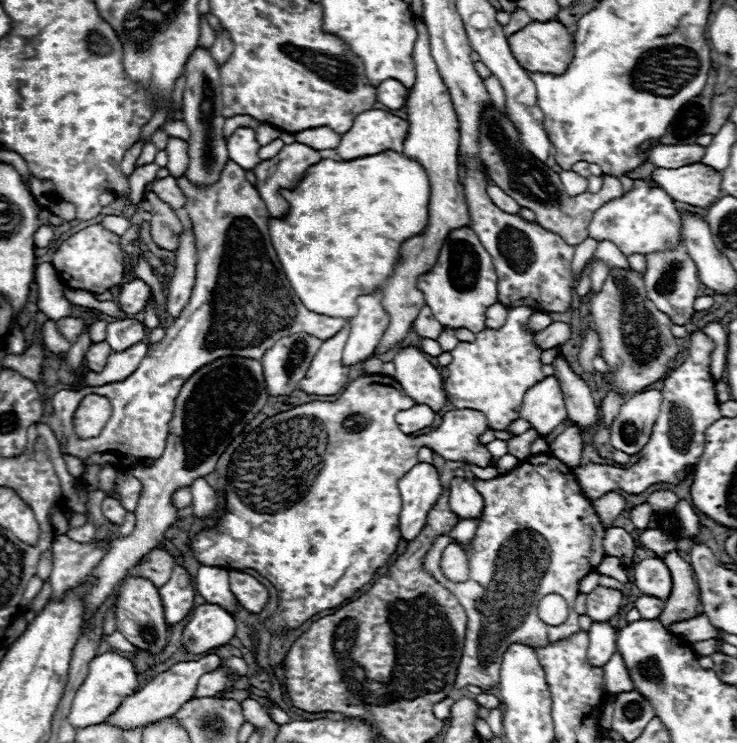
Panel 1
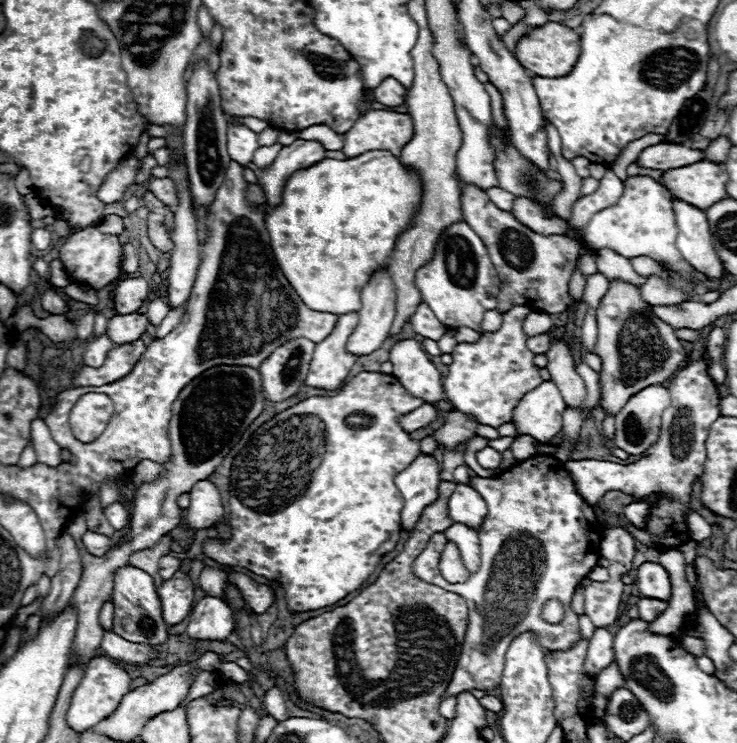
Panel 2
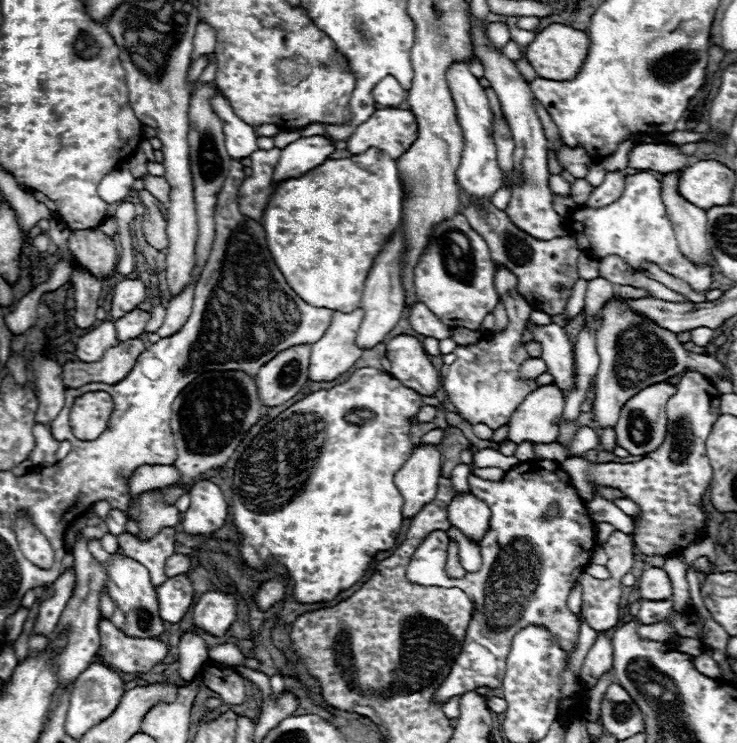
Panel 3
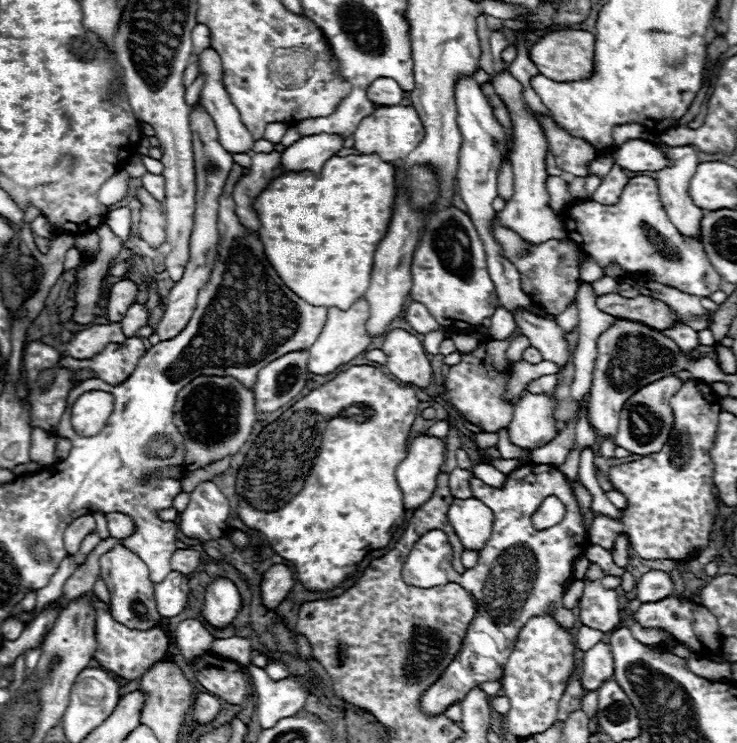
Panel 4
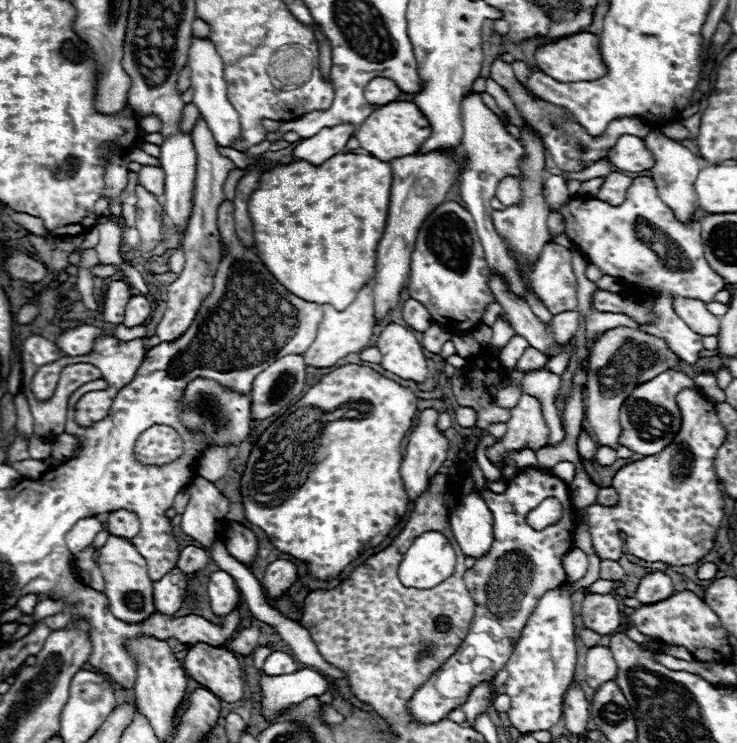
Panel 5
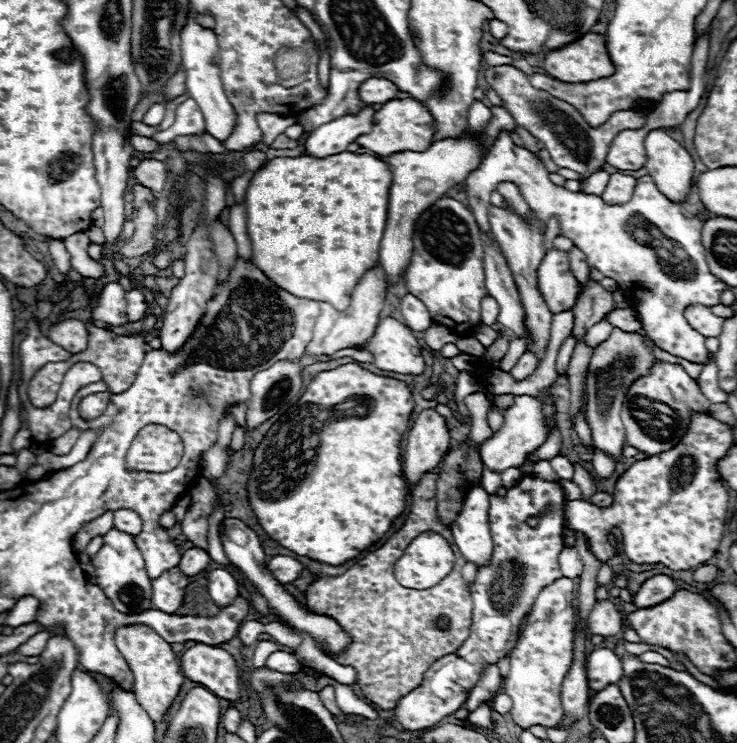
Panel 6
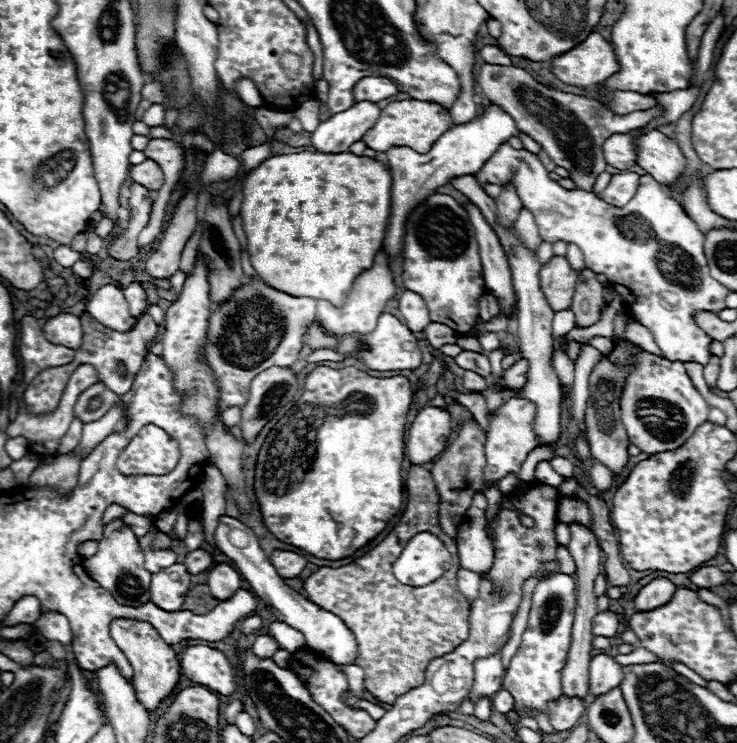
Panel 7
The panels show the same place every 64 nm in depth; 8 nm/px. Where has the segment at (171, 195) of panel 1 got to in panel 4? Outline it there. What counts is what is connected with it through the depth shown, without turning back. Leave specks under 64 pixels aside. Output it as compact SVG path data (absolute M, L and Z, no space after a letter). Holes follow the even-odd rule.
M146 172L142 178L142 188L146 188L158 202L164 200L164 176L162 174L152 174L152 172Z

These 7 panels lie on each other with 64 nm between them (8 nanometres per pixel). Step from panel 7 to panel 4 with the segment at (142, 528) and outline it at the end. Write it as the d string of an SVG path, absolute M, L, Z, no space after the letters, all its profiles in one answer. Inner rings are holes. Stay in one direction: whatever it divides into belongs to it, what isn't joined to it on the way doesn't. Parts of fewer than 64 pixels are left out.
M108 512L106 514L106 520L108 520L108 530L110 530L110 536L122 540L122 538L128 538L134 534L134 520L128 516L128 514L122 514L122 512Z

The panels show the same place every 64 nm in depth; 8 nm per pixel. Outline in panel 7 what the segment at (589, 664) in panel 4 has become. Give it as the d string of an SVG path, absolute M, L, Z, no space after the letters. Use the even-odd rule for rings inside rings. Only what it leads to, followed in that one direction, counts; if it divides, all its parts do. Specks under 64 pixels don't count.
M610 654L594 656L590 660L590 682L588 682L590 694L600 696L600 694L606 694L612 688L620 686L620 680L622 680L620 668L622 666L616 664Z

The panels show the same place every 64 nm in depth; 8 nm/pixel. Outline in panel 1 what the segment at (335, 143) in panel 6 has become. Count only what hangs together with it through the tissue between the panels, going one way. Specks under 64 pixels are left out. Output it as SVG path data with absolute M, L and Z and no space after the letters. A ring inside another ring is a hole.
M294 142L286 144L272 160L260 162L256 168L252 168L258 178L256 188L272 218L284 216L284 212L288 212L288 202L282 198L280 188L294 188L296 180L300 180L300 176L320 160L322 158L318 150Z

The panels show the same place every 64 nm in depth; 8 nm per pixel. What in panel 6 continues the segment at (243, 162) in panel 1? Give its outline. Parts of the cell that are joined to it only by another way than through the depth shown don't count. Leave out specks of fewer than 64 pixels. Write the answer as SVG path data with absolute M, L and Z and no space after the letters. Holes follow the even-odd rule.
M190 8L188 20L180 32L180 50L182 50L182 68L186 72L186 90L190 98L194 98L206 118L206 130L224 142L234 132L234 108L224 94L224 86L220 80L220 56L218 56L218 40L210 28L204 28L196 22L196 10Z

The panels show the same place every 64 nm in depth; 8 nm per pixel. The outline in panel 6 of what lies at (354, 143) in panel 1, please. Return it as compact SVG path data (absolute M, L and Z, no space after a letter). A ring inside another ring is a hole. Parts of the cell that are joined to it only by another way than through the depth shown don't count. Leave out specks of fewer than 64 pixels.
M406 98L406 100L386 102L376 112L372 130L368 134L360 136L360 140L356 140L356 142L362 148L368 148L380 156L390 156L392 152L402 152L402 150L414 150L414 152L428 150L434 134L436 134L436 122L434 122L434 116L430 114L430 110L414 98Z

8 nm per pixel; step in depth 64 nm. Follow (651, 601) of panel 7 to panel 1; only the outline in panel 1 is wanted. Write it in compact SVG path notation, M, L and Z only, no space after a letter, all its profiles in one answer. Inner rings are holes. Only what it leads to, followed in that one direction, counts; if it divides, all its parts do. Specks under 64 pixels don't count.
M646 558L634 566L634 584L642 594L666 600L672 592L672 576L660 558Z

